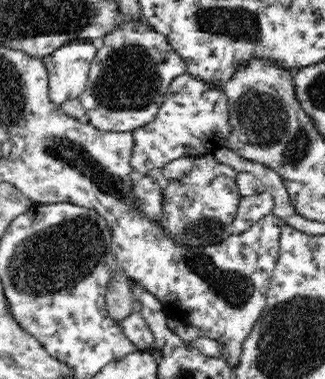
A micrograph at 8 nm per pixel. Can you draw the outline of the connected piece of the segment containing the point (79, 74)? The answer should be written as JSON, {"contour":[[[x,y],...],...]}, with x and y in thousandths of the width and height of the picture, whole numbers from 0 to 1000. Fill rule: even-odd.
{"contour":[[[228,106],[129,156],[148,190],[151,259],[166,272],[185,280],[265,235],[298,127],[289,108]]]}

